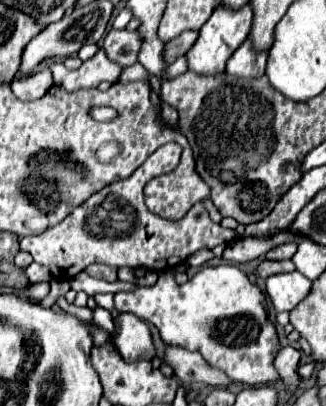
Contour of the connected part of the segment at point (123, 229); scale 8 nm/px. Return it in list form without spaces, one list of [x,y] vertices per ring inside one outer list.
[[[165,144],[151,158],[147,158],[139,170],[129,178],[107,184],[95,192],[81,206],[77,206],[61,224],[45,230],[37,236],[27,236],[19,242],[21,252],[29,252],[35,262],[47,266],[57,280],[71,280],[83,272],[89,264],[107,264],[113,268],[147,268],[147,270],[169,270],[181,264],[193,252],[201,248],[213,250],[217,244],[229,244],[235,240],[235,232],[221,228],[211,222],[205,206],[199,202],[185,214],[185,218],[171,222],[151,214],[143,202],[145,184],[161,174],[168,174],[179,164],[181,146]]]

